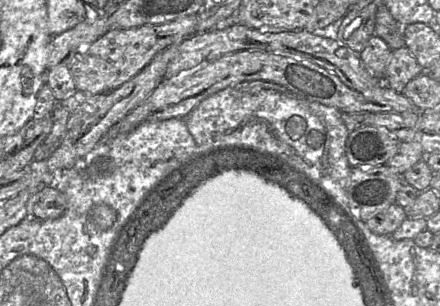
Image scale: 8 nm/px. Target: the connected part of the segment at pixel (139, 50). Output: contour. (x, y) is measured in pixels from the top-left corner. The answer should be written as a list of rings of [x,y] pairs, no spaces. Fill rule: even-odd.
[[[195,14],[159,25],[109,29],[89,46],[80,50],[69,63],[76,89],[89,95],[98,95],[122,86],[136,76],[159,51],[194,35],[197,17]]]

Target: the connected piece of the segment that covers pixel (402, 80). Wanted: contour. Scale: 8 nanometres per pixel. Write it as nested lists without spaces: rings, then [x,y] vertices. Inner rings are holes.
[[[403,46],[392,50],[391,60],[388,64],[384,83],[392,90],[402,93],[407,83],[422,73],[411,51]]]

